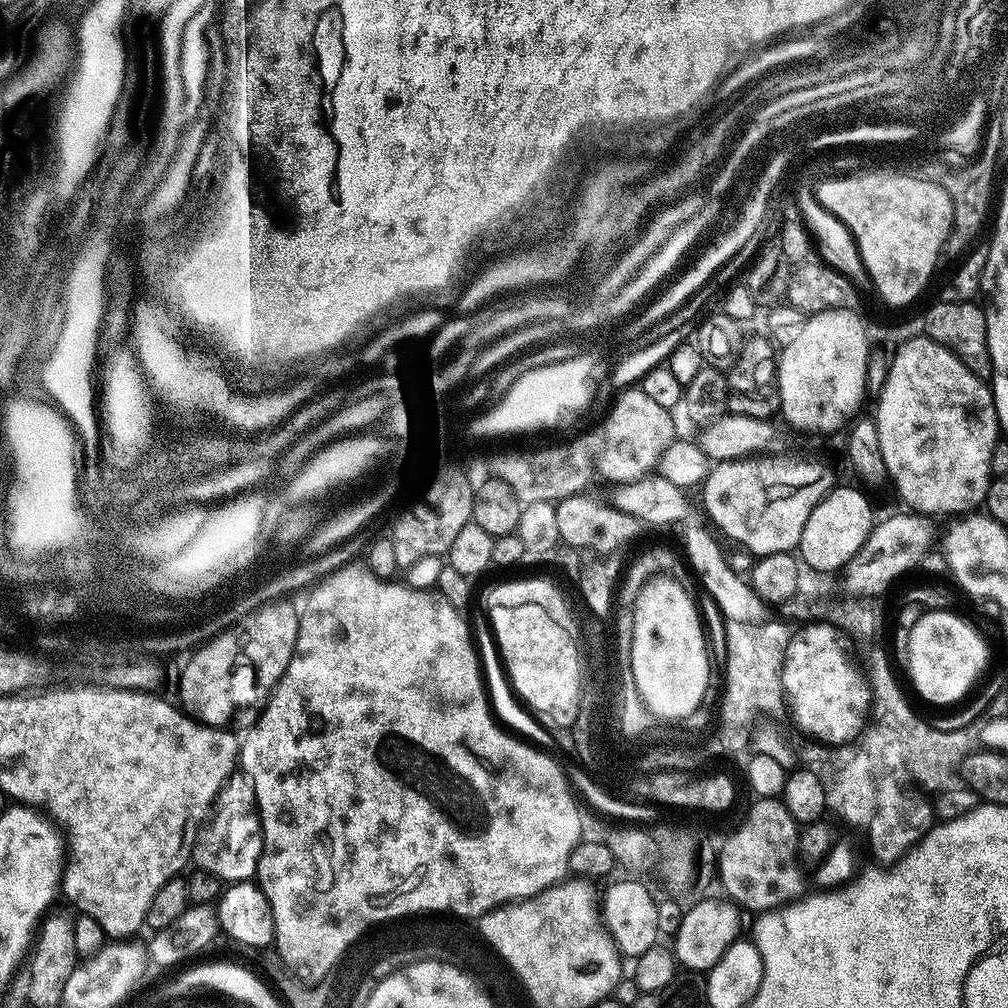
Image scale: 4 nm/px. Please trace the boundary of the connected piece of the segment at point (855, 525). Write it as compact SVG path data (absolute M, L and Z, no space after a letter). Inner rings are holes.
M837 486L818 506L814 506L814 514L806 518L806 526L802 530L802 538L798 549L798 556L805 565L808 564L816 572L836 572L839 573L846 565L852 561L854 554L862 550L868 535L872 533L874 517L872 517L872 504L856 488L843 488Z

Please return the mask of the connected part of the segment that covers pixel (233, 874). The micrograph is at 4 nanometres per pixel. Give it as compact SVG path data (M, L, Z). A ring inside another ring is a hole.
M233 771L228 781L220 787L211 812L212 821L208 829L198 833L193 844L191 841L190 852L192 848L192 860L196 863L193 865L199 871L214 874L222 882L252 880L264 845L260 833L260 813L256 810L254 782L250 782L243 771Z

